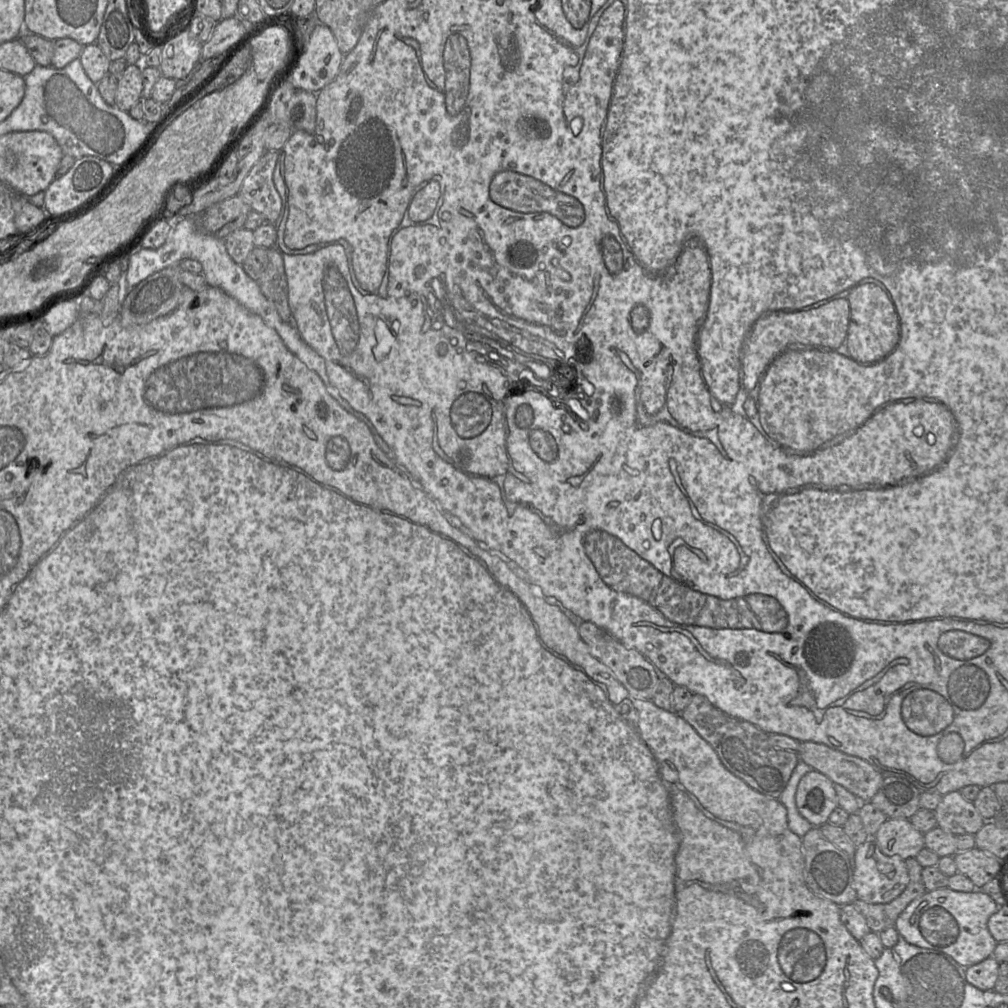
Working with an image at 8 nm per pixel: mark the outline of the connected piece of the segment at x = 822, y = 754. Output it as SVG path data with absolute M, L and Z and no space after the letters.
M812 741L800 742L797 751L801 761L824 774L833 783L839 784L852 793L861 803L869 802L881 787L884 776L867 761L832 749L825 744Z

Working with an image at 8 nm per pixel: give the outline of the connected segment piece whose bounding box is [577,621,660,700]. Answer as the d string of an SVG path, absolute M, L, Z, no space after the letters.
M580 621L577 628L580 638L586 643L590 653L611 670L615 678L632 696L647 700L653 698L658 687L660 674L646 657L637 650L623 645L592 622Z

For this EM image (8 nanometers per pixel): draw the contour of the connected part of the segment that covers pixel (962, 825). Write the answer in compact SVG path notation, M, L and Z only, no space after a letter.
M959 791L943 796L935 810L937 827L955 836L975 835L985 824L974 803L966 800Z

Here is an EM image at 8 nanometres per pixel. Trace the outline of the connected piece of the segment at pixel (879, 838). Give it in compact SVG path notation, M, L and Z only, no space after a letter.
M887 819L873 837L881 852L906 860L925 848L925 837L908 819Z

